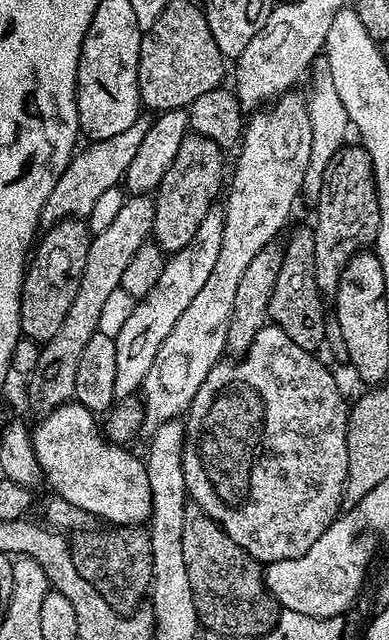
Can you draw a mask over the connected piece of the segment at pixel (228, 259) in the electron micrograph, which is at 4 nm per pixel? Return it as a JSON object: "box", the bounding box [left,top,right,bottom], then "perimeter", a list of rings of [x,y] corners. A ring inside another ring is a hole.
{"box":[142,92,312,424],"perimeter":[[[289,92],[280,95],[271,104],[257,109],[247,119],[238,143],[240,155],[236,158],[236,167],[230,170],[230,185],[226,190],[228,203],[222,206],[224,212],[224,228],[222,249],[218,252],[218,260],[206,279],[206,284],[190,300],[186,312],[178,316],[178,324],[170,328],[170,336],[162,340],[162,348],[158,348],[158,356],[154,356],[154,364],[150,364],[150,372],[146,372],[146,380],[142,387],[144,404],[144,420],[148,424],[168,422],[171,418],[180,418],[191,406],[198,388],[202,388],[202,380],[210,376],[210,368],[221,361],[226,354],[226,332],[230,324],[230,308],[234,308],[234,295],[242,275],[250,260],[262,252],[265,244],[277,237],[276,233],[288,222],[292,214],[292,205],[296,197],[301,197],[304,189],[304,177],[310,164],[310,148],[312,147],[312,133],[310,132],[310,112],[303,93]]]}

